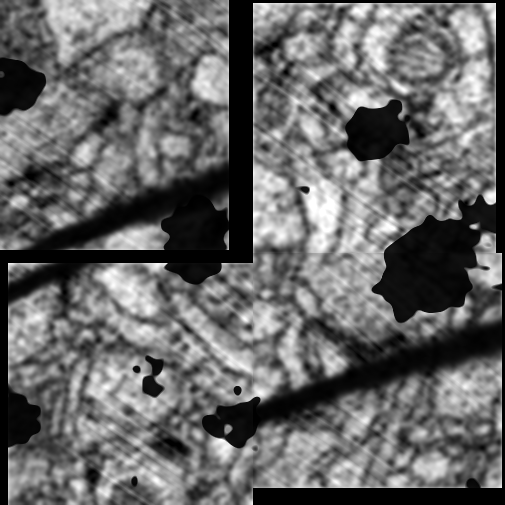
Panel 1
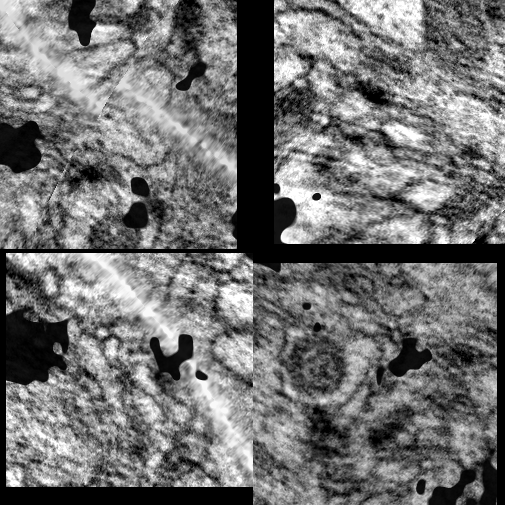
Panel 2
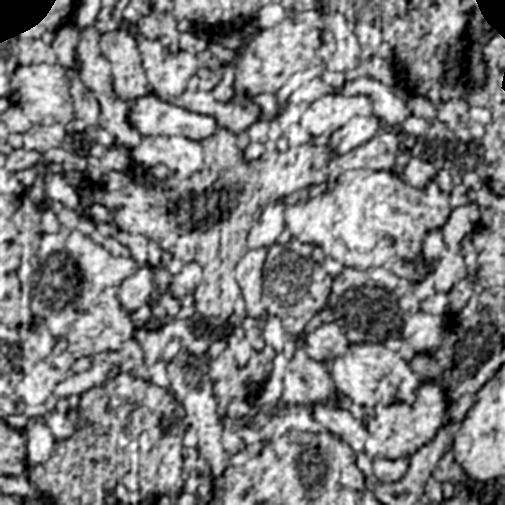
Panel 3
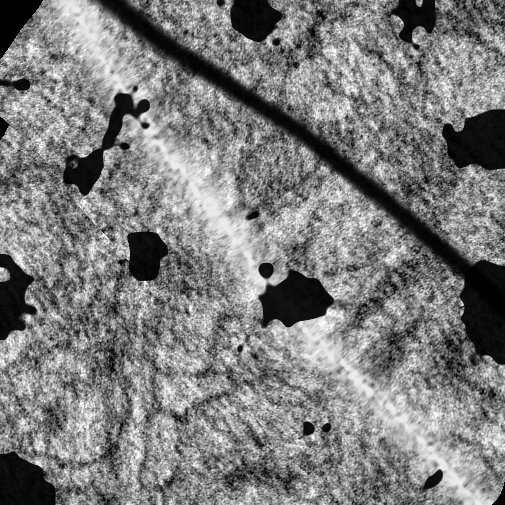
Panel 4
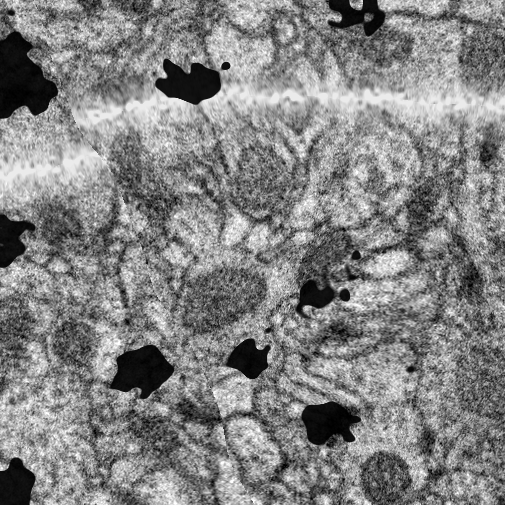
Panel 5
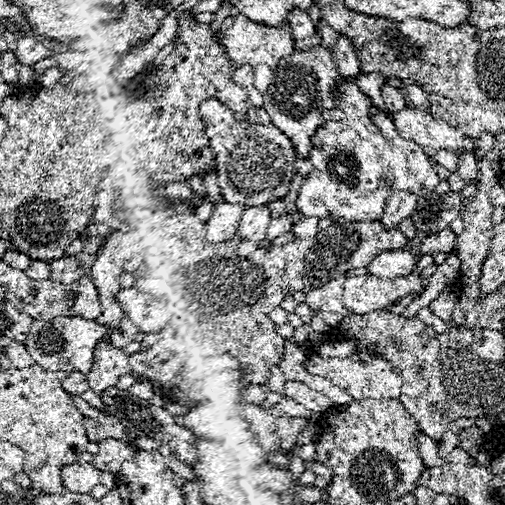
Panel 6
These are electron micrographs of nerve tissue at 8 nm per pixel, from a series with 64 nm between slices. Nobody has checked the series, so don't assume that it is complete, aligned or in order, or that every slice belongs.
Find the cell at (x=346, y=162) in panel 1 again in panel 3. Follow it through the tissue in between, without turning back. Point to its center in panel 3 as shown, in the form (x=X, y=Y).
(x=39, y=137)

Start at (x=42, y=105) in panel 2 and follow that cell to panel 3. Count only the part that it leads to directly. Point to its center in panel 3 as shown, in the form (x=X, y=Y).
(x=258, y=132)

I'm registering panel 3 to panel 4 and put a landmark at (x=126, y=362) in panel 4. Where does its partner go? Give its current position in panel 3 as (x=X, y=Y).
(x=105, y=142)

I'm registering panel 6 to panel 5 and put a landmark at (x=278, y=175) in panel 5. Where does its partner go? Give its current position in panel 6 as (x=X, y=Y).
(x=277, y=160)

